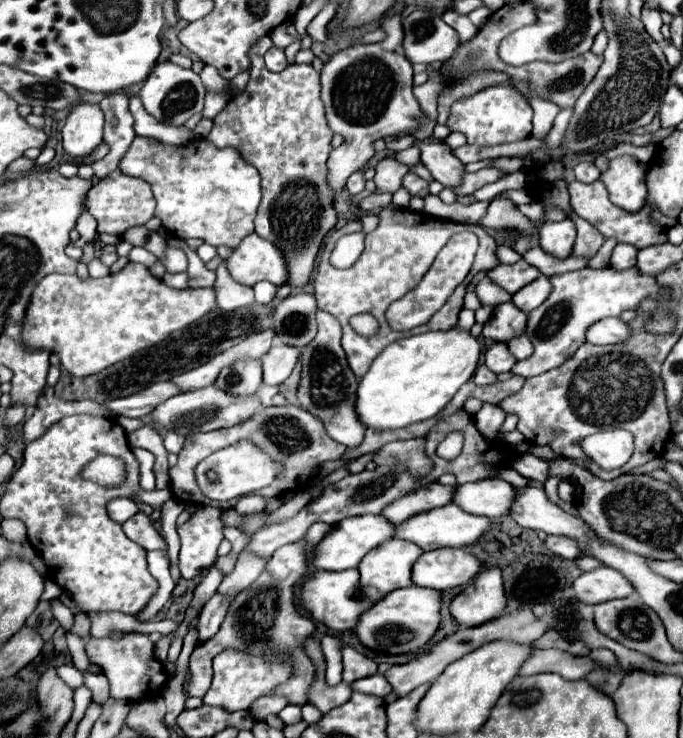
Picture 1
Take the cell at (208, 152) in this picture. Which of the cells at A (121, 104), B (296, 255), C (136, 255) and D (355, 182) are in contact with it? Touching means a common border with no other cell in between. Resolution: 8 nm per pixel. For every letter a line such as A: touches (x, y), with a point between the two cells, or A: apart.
A: touches (126, 152)
B: touches (246, 162)
C: apart
D: apart

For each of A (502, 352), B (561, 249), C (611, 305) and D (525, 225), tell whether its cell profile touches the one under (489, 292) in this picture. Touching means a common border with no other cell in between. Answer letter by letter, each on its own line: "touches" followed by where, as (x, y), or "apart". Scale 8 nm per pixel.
A: apart
B: apart
C: apart
D: apart

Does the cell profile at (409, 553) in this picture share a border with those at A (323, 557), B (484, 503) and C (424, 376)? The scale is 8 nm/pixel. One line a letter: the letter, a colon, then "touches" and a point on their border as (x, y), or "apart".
A: touches (372, 549)
B: apart
C: apart

